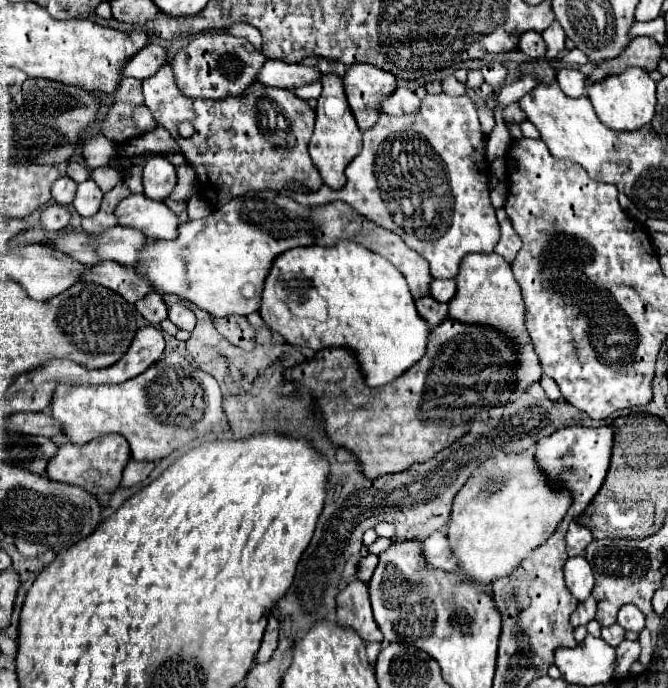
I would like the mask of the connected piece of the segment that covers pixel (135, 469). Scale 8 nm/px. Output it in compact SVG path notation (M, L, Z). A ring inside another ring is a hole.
M129 461L127 467L125 467L125 473L123 473L123 481L121 485L123 487L133 487L137 483L141 483L143 479L147 479L147 475L153 471L155 463L153 461Z

